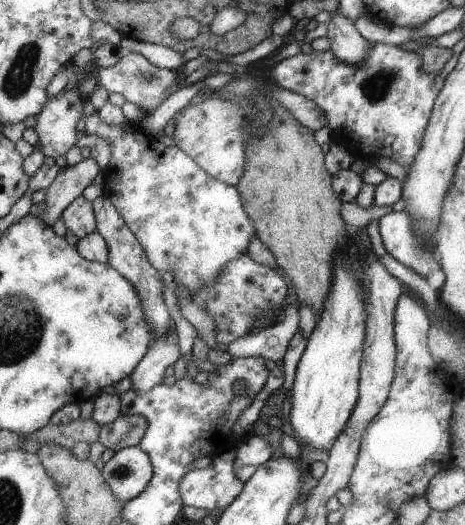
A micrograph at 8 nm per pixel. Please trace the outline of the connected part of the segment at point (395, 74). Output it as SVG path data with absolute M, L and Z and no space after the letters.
M380 42L368 44L368 58L364 58L364 62L358 68L340 62L330 49L320 52L313 50L310 54L298 53L278 61L268 70L267 78L284 90L301 94L315 102L316 106L325 112L332 140L342 144L354 158L361 158L367 162L384 157L397 165L407 167L420 150L434 99L442 88L446 74L440 72L436 76L424 71L418 54L402 50L397 45Z

